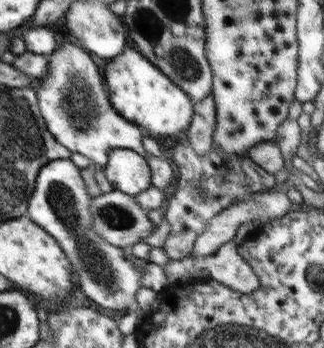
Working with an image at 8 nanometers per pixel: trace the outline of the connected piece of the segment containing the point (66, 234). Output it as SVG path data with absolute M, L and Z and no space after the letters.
M70 158L53 160L39 170L27 211L31 221L57 240L71 263L73 280L91 301L113 311L130 310L135 307L135 297L141 287L149 287L158 292L169 284L169 278L165 276L162 266L151 262L147 263L147 270L139 271L127 259L123 248L107 242L99 232L95 232L93 216L89 210L91 199L80 169Z

